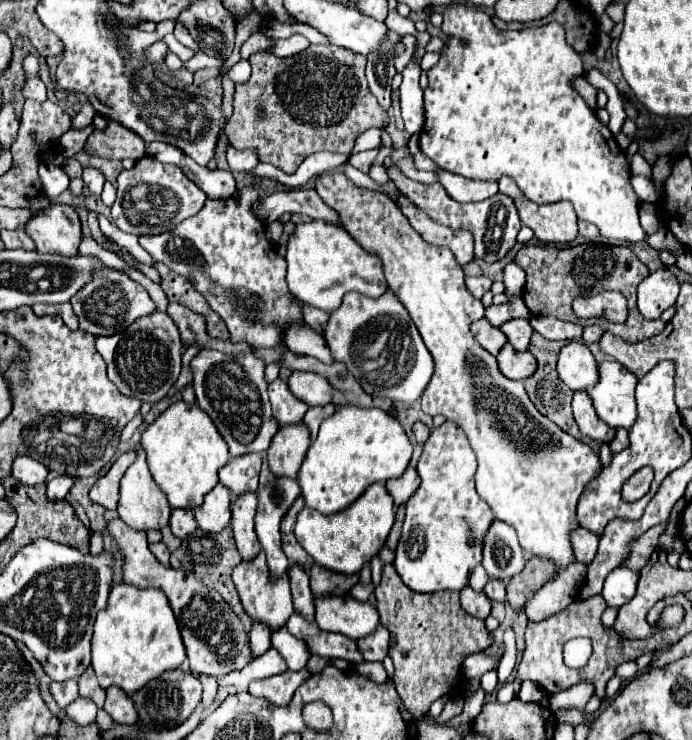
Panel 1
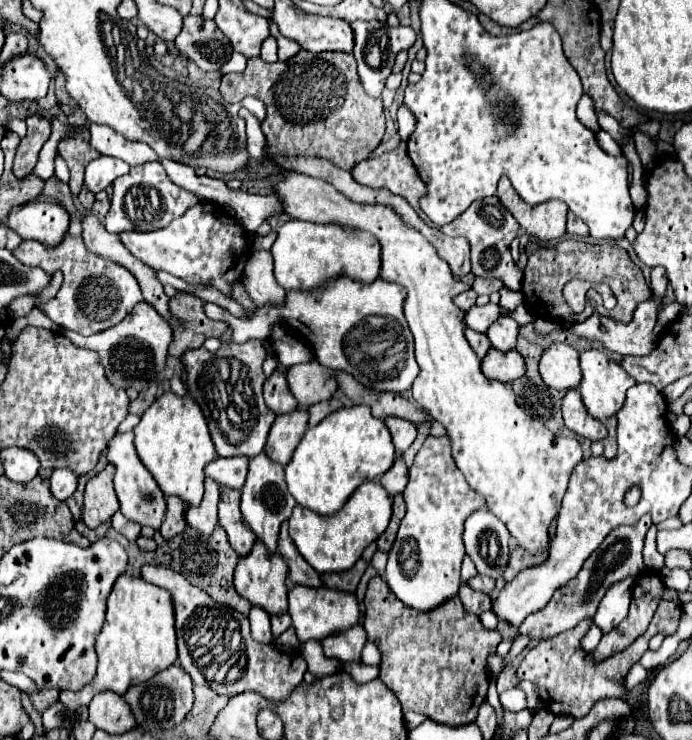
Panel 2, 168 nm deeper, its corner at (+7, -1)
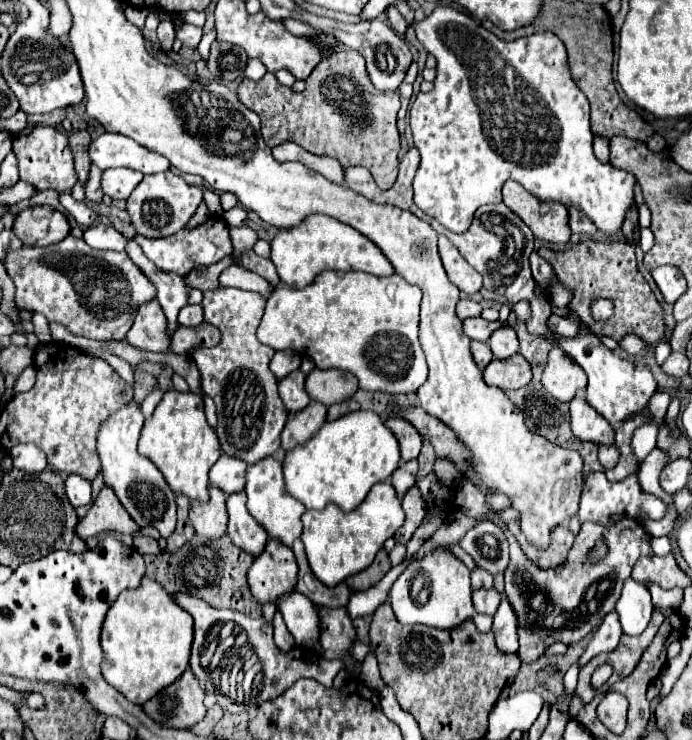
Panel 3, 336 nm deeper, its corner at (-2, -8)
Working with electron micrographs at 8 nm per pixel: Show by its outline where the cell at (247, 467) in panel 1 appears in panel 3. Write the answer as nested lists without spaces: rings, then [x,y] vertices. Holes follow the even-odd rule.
[[[222,454],[218,462],[210,468],[210,484],[220,488],[226,496],[244,490],[244,474],[248,464],[240,462],[238,458]]]

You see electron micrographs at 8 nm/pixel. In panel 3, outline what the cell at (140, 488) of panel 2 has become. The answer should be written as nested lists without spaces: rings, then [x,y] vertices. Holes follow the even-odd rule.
[[[136,400],[128,402],[128,406],[120,408],[116,414],[112,414],[112,418],[106,418],[100,424],[96,436],[96,448],[102,462],[104,486],[116,492],[116,498],[122,502],[122,506],[138,526],[154,526],[162,538],[168,538],[176,528],[174,492],[166,484],[162,472],[152,464],[152,460],[138,454],[136,450],[142,424],[144,416]]]

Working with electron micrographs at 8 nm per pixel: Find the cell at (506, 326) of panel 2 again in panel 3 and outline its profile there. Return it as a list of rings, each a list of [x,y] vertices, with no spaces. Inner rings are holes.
[[[502,326],[502,328],[494,330],[492,336],[488,338],[488,346],[490,346],[494,358],[498,358],[498,360],[506,360],[506,358],[514,356],[518,352],[518,338],[516,338],[514,328]]]

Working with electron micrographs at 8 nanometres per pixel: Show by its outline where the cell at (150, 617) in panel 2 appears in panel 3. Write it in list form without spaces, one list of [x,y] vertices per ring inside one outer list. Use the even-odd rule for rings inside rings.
[[[144,576],[140,588],[124,590],[116,598],[116,602],[112,602],[104,618],[100,634],[100,646],[104,650],[104,662],[100,664],[100,668],[104,680],[112,684],[120,694],[124,694],[124,698],[128,698],[132,704],[142,706],[144,702],[148,702],[148,698],[154,698],[164,686],[170,686],[174,680],[178,680],[182,672],[188,668],[192,638],[194,638],[192,616],[186,610],[182,610],[156,580]]]

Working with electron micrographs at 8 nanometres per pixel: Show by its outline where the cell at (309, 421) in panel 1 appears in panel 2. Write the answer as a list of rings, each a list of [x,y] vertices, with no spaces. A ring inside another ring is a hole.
[[[317,403],[313,407],[309,407],[309,413],[311,413],[311,421],[309,421],[309,427],[315,427],[325,415],[327,415],[327,403]]]

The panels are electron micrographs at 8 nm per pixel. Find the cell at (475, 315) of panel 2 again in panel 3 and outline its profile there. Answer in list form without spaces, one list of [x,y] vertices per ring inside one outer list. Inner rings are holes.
[[[466,318],[462,322],[462,328],[464,328],[464,334],[470,338],[470,340],[480,340],[480,342],[488,342],[490,334],[500,328],[502,324],[500,322],[488,322],[488,320],[482,320],[482,318]]]

